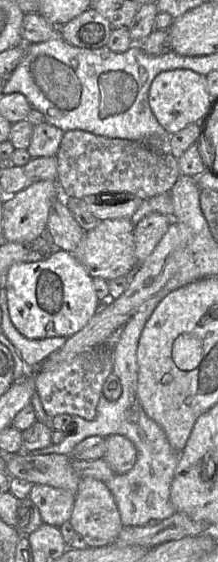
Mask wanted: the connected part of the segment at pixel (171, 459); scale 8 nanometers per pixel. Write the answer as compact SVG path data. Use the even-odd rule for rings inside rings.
M158 291L147 299L115 337L112 372L120 379L122 386L121 396L116 401L109 401L102 394L96 407L96 417L93 420L72 416L73 423L65 432L66 437L60 444L51 444L46 448L30 452L23 450L23 453L33 455L71 455L75 446L87 437L102 436L106 438L114 434L127 437L136 447L136 463L129 472L115 474L110 480L105 482L114 496L123 526L146 526L154 524L171 517L177 512L170 500L170 488L180 453L172 448L163 428L146 414L137 393L137 349L139 339L146 322L157 305L166 296L166 294L159 294Z

